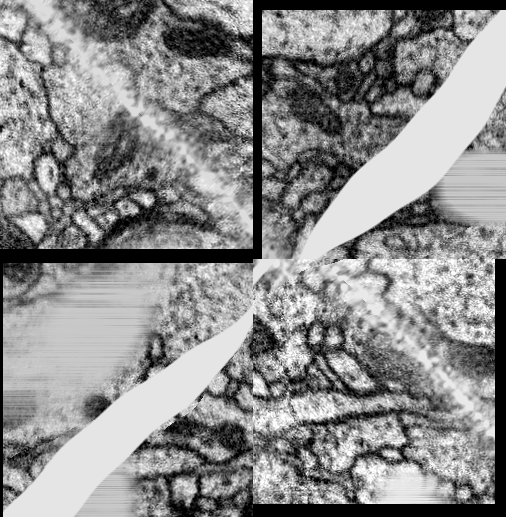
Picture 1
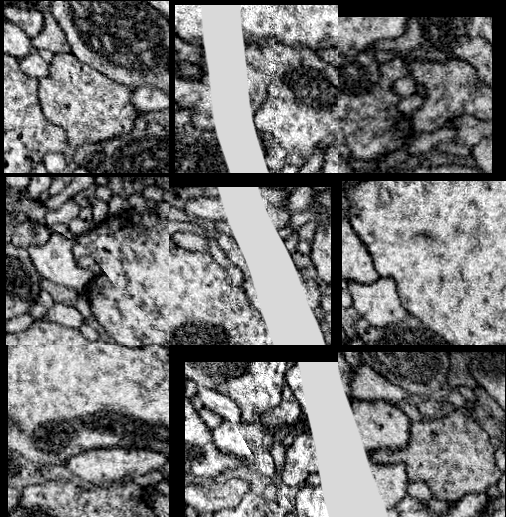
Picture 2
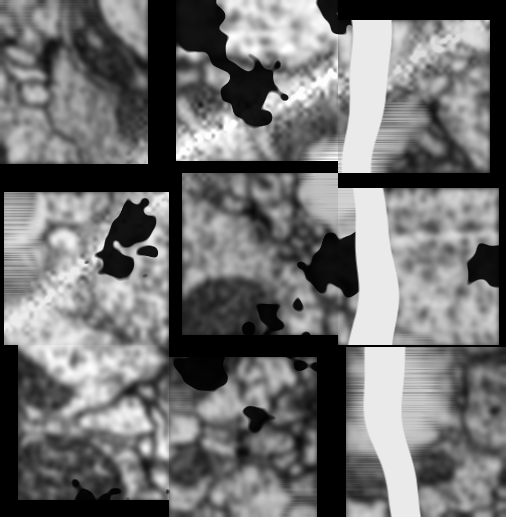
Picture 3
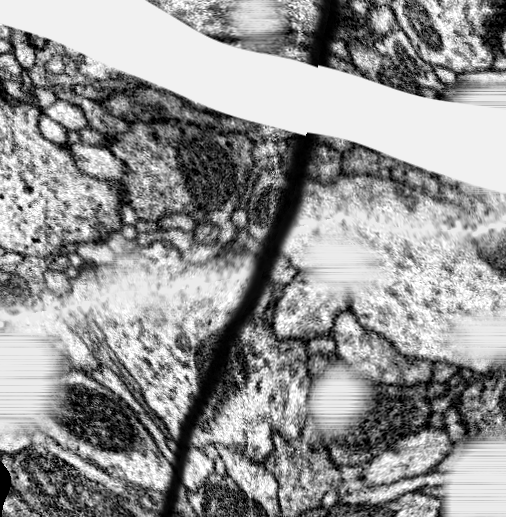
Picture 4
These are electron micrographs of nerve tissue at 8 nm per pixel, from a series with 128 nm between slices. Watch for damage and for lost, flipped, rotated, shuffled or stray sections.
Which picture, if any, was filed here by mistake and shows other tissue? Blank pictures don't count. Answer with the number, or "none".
none

